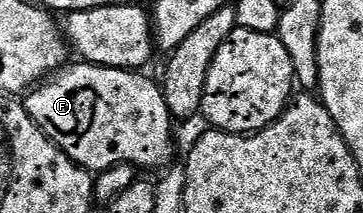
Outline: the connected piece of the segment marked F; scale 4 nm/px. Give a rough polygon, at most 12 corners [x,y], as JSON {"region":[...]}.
{"region":[[77,64],[25,94],[36,127],[94,175],[174,157],[157,80]]}

